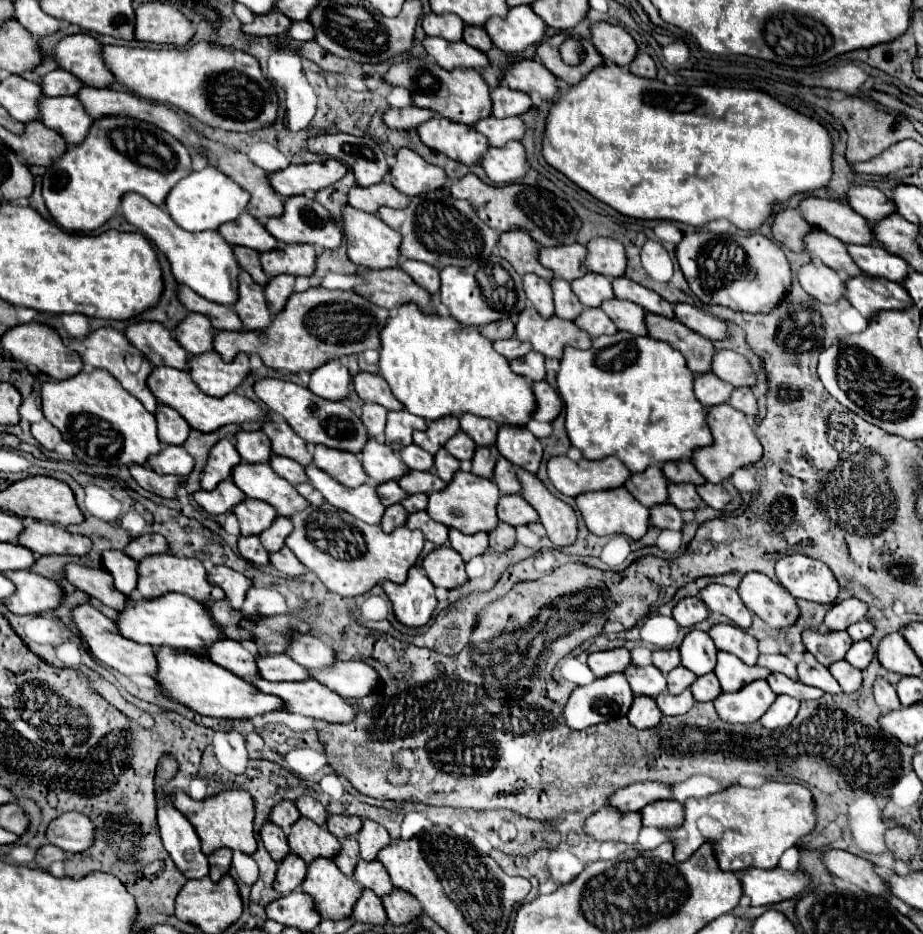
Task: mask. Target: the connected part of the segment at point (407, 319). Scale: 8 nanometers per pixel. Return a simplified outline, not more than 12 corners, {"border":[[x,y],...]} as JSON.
{"border":[[414,302],[380,330],[402,406],[524,426],[532,382],[492,342]]}

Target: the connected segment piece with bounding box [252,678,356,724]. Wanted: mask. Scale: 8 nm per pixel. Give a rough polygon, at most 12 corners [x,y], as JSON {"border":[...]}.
{"border":[[316,680],[252,684],[286,712],[348,724],[356,710]]}

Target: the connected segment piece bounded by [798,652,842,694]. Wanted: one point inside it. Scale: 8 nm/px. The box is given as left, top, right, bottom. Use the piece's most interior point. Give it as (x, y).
(810, 671)

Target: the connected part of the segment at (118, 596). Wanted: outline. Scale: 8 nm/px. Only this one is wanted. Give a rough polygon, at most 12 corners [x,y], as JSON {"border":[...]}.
{"border":[[66,566],[66,578],[92,598],[122,612],[128,596],[106,570]]}

